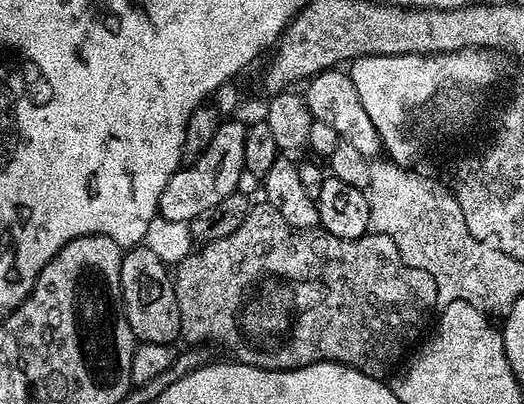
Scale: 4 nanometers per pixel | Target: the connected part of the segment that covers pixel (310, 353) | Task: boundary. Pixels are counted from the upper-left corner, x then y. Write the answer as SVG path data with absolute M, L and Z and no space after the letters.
M267 203L253 204L249 208L246 219L226 239L209 241L201 244L197 253L184 257L180 266L174 269L174 284L178 299L178 315L180 316L180 337L192 345L217 345L229 353L241 365L256 365L259 369L301 369L307 365L316 365L320 361L332 361L336 365L345 365L351 369L362 371L377 379L387 378L387 373L401 364L400 356L408 349L408 344L419 335L438 305L436 284L431 272L419 264L407 265L398 255L398 247L394 247L394 239L390 235L371 231L358 239L338 239L338 235L330 235L322 228L295 229L274 211Z

